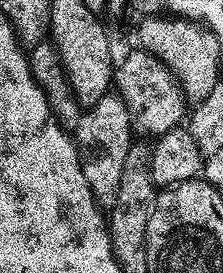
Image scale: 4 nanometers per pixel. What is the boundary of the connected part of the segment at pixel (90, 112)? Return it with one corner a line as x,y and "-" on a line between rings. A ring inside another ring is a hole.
108,92
97,104
82,111
79,123
73,129
75,144
79,148
81,168
89,188
100,206
109,208
117,200
117,188
121,188
121,172
125,168
125,156
133,141
129,108
123,103
118,93

